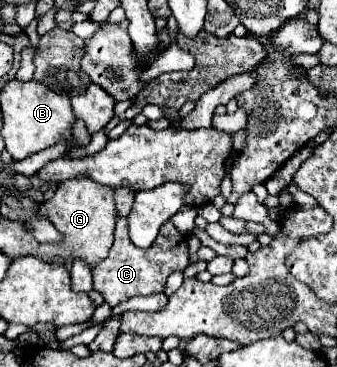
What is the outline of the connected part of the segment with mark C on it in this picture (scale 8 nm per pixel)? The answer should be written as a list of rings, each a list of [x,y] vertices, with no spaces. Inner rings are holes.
[[[117,218],[115,242],[109,250],[109,256],[93,268],[93,284],[95,284],[95,290],[101,292],[105,302],[113,308],[113,306],[129,300],[131,296],[137,296],[137,294],[147,296],[147,294],[163,292],[169,274],[183,272],[187,266],[189,266],[187,234],[181,234],[173,226],[171,220],[163,224],[163,228],[161,228],[157,240],[153,242],[153,246],[143,250],[143,248],[137,248],[129,240],[129,230],[127,230],[127,224],[125,224],[125,218]]]

